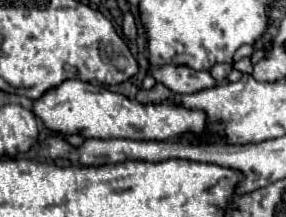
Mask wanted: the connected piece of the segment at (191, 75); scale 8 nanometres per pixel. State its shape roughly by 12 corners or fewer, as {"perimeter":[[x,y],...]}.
{"perimeter":[[167,64],[148,74],[175,94],[217,84],[209,72]]}

